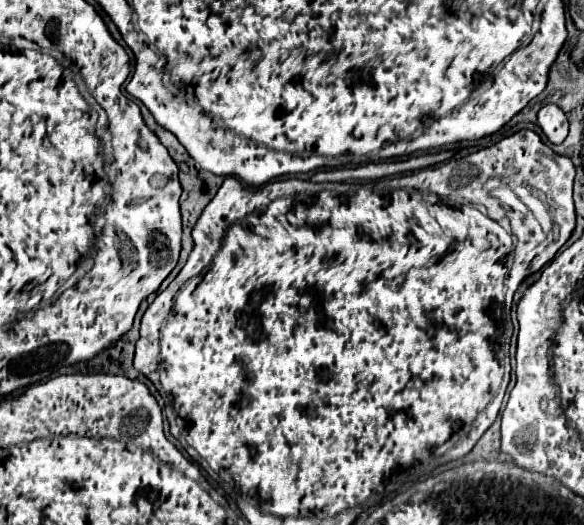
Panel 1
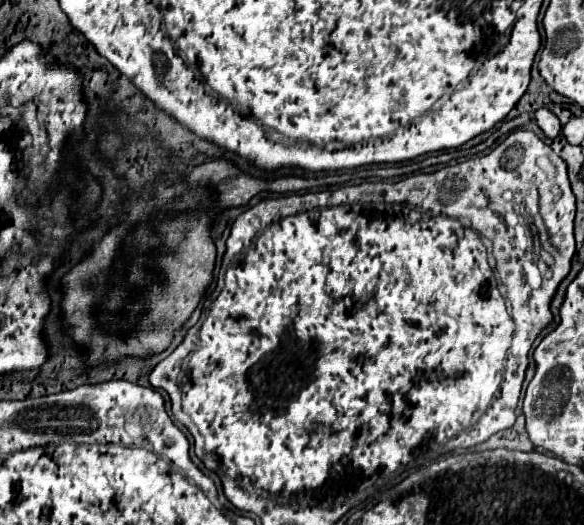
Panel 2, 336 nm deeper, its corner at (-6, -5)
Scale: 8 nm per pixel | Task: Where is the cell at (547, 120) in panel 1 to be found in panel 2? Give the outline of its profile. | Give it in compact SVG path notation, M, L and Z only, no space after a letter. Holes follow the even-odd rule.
M539 108L539 110L535 112L535 122L537 122L537 126L543 130L543 134L545 134L547 138L555 138L555 136L559 136L559 132L561 132L561 122L559 122L557 116L555 116L551 110L547 110L547 108Z

